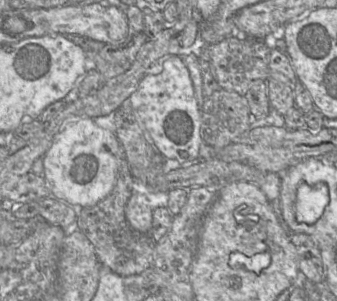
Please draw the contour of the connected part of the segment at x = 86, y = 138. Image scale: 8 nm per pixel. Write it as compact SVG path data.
M83 117L72 121L54 137L50 148L43 157L43 178L51 194L75 209L96 205L112 190L119 167L119 142L114 131L99 126L93 118Z

